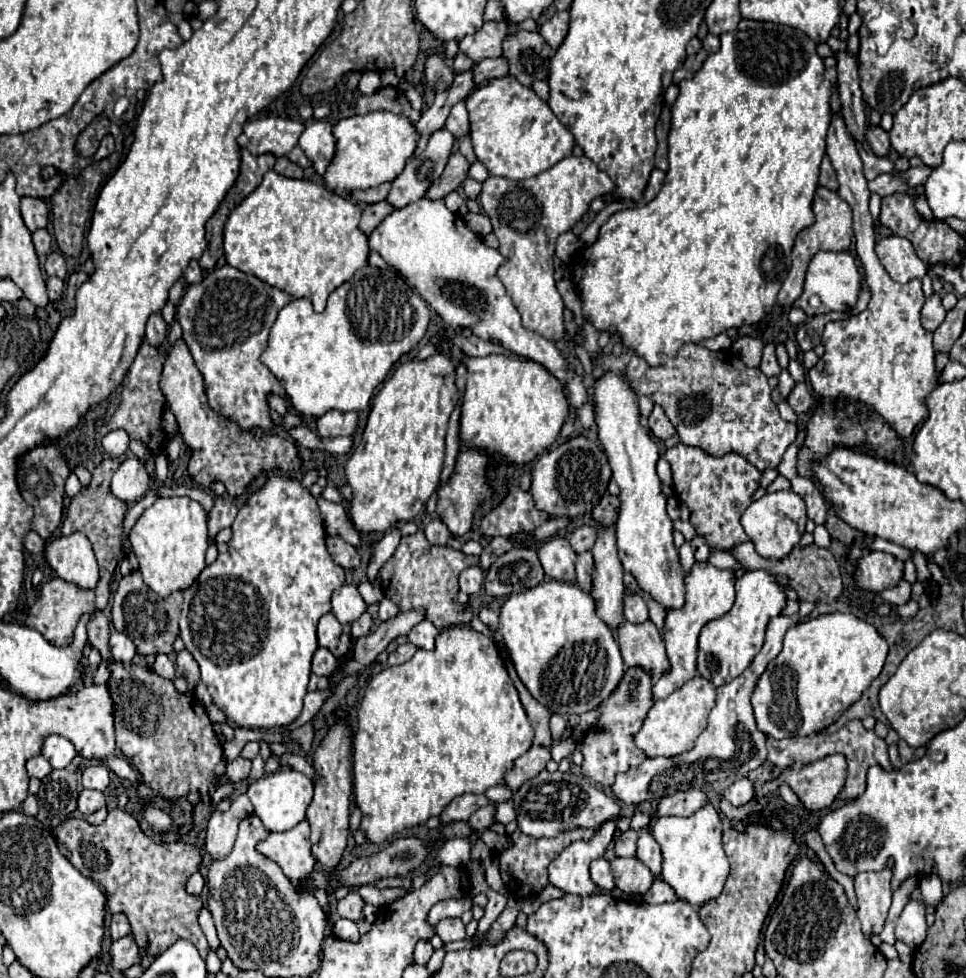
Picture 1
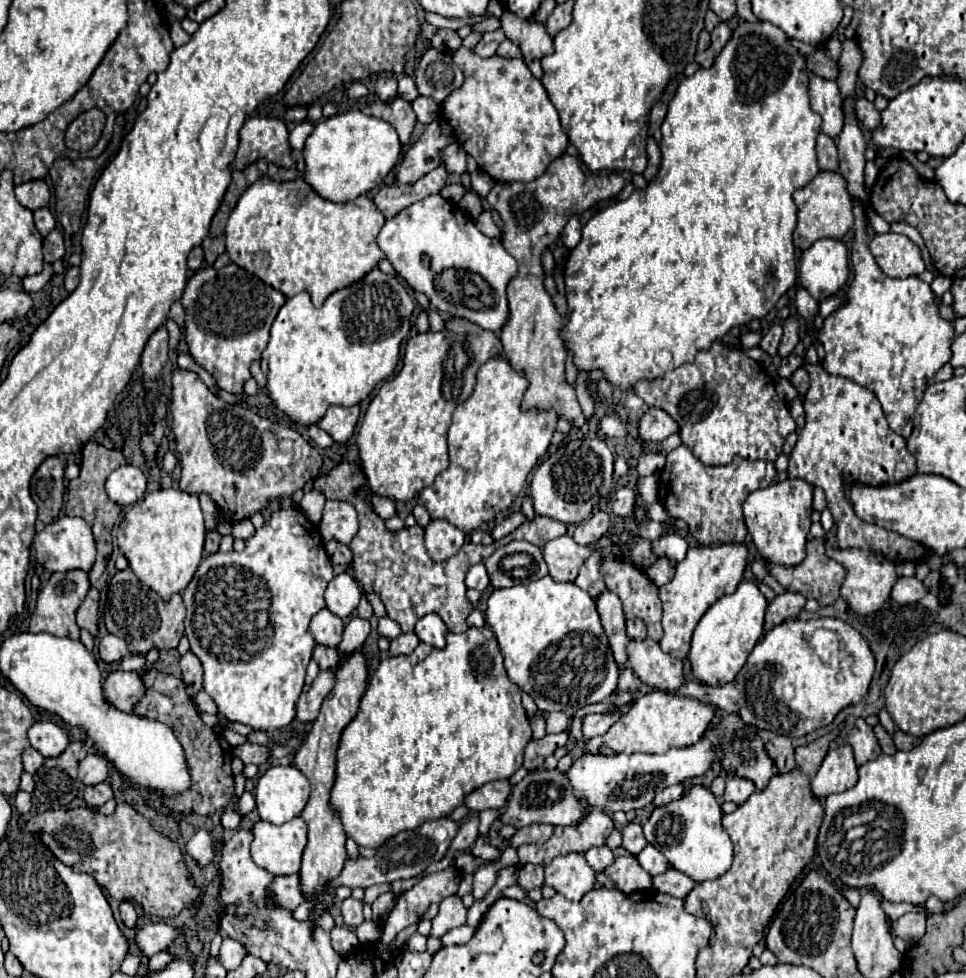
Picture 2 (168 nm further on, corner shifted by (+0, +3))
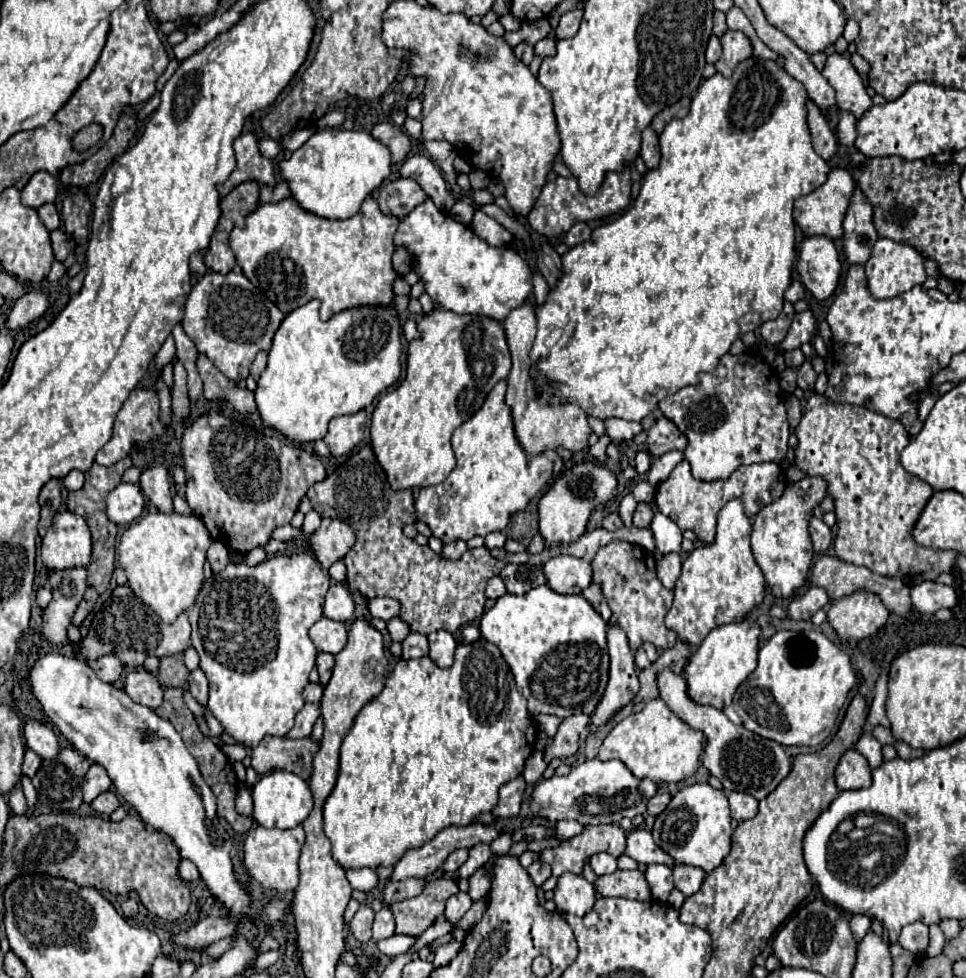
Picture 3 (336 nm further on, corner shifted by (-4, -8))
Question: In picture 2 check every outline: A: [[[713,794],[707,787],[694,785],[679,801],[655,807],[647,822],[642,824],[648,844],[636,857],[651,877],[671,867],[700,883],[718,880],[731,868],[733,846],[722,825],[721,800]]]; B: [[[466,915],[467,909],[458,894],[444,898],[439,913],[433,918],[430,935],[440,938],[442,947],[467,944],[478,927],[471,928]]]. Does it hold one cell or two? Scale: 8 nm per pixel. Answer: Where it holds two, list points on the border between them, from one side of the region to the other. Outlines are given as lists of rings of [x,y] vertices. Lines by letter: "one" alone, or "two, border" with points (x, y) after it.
A: two, border (648, 843), (651, 843), (662, 854), (670, 866)
B: two, border (468, 923), (449, 929), (440, 939)

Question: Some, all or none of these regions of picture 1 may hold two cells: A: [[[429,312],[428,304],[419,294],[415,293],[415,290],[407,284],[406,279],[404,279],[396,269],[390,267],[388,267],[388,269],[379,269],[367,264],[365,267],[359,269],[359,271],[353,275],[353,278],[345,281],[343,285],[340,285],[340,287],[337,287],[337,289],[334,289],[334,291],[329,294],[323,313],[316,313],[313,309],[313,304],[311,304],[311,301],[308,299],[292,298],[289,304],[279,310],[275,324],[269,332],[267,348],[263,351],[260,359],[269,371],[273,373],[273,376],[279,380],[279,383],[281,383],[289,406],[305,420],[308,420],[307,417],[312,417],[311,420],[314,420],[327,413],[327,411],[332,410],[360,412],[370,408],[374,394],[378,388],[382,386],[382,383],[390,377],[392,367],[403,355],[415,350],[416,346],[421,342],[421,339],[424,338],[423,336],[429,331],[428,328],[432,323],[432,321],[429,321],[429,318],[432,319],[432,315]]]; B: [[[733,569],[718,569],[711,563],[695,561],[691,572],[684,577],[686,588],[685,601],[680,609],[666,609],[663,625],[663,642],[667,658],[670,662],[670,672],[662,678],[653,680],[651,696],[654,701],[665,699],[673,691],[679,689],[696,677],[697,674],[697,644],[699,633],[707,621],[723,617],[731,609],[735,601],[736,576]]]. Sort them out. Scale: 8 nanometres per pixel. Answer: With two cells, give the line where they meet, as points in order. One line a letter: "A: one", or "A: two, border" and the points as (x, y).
A: one
B: one

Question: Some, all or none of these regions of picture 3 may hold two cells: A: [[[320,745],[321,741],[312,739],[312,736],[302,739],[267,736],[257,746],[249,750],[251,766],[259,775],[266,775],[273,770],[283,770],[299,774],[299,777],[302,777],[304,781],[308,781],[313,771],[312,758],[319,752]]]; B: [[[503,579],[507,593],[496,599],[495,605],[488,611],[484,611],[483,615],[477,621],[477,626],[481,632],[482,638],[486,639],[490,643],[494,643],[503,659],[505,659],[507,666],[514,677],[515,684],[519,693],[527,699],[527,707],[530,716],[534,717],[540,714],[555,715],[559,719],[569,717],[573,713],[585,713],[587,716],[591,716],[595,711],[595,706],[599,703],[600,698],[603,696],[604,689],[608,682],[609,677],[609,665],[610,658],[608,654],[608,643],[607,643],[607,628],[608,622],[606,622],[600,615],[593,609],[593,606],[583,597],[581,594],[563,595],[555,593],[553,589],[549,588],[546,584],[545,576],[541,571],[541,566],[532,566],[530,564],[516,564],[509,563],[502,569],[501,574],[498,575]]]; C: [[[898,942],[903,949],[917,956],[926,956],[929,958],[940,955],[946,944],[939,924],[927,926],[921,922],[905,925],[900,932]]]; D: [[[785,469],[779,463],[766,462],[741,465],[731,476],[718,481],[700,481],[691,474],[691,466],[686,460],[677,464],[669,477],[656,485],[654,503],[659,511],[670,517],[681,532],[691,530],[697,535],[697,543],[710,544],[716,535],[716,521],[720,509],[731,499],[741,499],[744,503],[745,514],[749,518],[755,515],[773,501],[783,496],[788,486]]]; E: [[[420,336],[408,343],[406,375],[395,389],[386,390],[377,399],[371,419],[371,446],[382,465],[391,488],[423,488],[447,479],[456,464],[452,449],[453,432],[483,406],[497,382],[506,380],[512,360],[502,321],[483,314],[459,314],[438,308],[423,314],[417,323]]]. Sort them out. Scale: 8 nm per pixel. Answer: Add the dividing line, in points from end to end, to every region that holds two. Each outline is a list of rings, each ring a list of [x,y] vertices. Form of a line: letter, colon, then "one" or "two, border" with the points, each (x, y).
A: one
B: two, border (545, 584), (534, 586), (522, 594), (507, 592)
C: two, border (929, 926), (929, 940), (923, 955)
D: one
E: one

